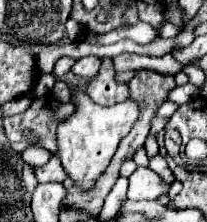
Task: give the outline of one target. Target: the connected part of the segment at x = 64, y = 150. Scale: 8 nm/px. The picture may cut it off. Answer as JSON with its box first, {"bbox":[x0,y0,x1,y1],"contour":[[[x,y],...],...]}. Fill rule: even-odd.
{"bbox":[57,88,141,190],"contour":[[[73,88],[71,102],[75,104],[75,112],[69,118],[61,120],[57,126],[57,156],[69,178],[75,180],[79,188],[87,190],[107,168],[121,138],[125,138],[131,132],[133,124],[139,120],[141,106],[135,98],[127,98],[111,106],[101,106],[95,104],[81,88]]]}

